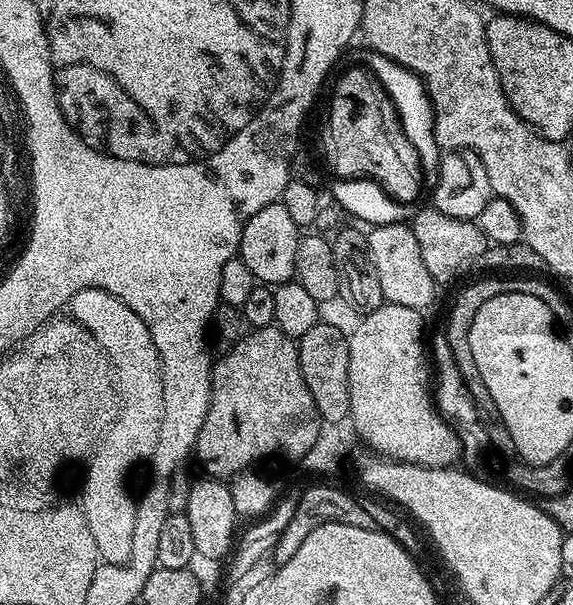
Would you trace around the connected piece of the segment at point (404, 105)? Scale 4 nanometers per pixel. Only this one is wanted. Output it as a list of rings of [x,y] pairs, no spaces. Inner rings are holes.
[[[370,49],[362,50],[352,50],[350,62],[355,65],[362,65],[372,75],[376,75],[381,81],[381,85],[389,93],[389,97],[395,106],[395,112],[399,115],[405,137],[409,137],[409,145],[413,147],[419,158],[419,173],[423,186],[427,189],[434,189],[439,180],[441,148],[435,136],[435,111],[431,107],[431,99],[427,96],[427,89],[423,86],[423,80],[409,69],[397,65],[397,61],[393,61],[381,53]]]

